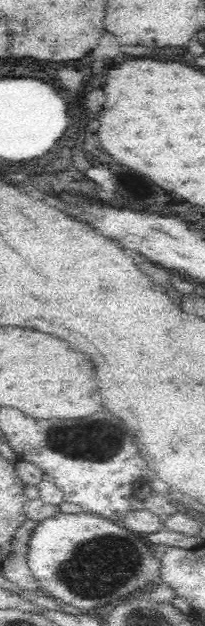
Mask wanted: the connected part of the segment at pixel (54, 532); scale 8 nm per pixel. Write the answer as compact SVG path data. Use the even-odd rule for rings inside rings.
M84 511L77 514L60 513L56 516L47 518L45 521L39 521L36 525L29 540L27 563L34 578L36 578L38 583L40 583L40 589L42 589L42 592L52 598L52 600L55 600L58 604L64 602L64 604L69 604L84 610L109 604L116 605L118 602L122 602L127 600L127 598L134 596L133 594L136 593L136 590L144 590L144 592L141 592L140 594L150 594L149 592L145 593L145 590L153 590L154 592L154 588L158 588L158 584L164 582L161 579L161 562L154 556L153 551L150 552L150 550L148 550L148 546L151 545L147 541L144 542L142 538L144 538L144 536L138 535L131 530L124 529L119 525L119 523L108 520L107 518L96 516L95 514L85 513Z

